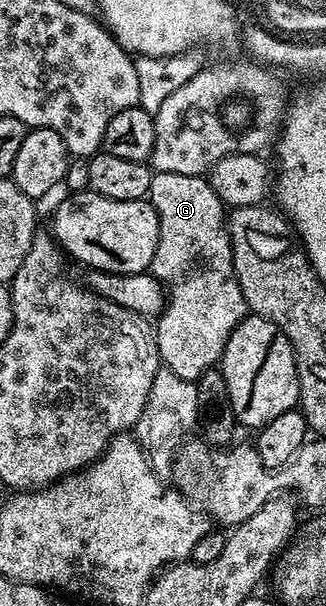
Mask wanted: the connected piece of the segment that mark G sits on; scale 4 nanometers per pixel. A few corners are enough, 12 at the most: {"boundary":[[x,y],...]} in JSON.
{"boundary":[[156,172],[164,370],[196,381],[247,314],[208,178]]}

